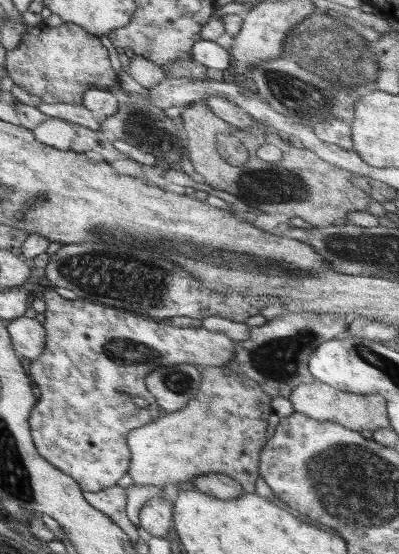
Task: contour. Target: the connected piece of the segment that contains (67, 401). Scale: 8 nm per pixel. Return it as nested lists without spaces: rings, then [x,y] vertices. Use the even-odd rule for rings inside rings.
[[[55,289],[46,291],[44,301],[46,303],[44,328],[47,345],[45,345],[45,353],[42,353],[41,357],[33,359],[29,369],[29,377],[41,389],[41,397],[39,397],[37,405],[34,405],[35,409],[31,411],[28,421],[34,446],[39,455],[50,465],[73,477],[83,492],[99,492],[115,487],[129,469],[130,454],[126,445],[126,435],[159,417],[160,405],[147,391],[143,377],[157,367],[176,363],[189,363],[198,368],[226,365],[229,360],[234,358],[235,341],[222,331],[213,333],[203,327],[175,327],[169,325],[167,321],[154,320],[149,317],[139,319],[139,316],[125,311],[115,313],[118,311],[115,308],[82,300],[79,297],[76,300],[65,299],[57,294]],[[87,349],[89,349],[89,361],[83,359],[83,363],[81,361],[73,363],[73,355],[75,355],[75,359],[77,359],[77,355],[81,359],[85,353],[77,353],[77,351],[87,351]],[[73,365],[79,369],[79,373],[81,373],[81,369],[87,369],[87,365],[89,365],[91,371],[87,371],[87,375],[91,375],[91,377],[75,377]],[[133,397],[143,397],[145,401],[148,401],[149,406],[147,408],[139,408],[138,405],[135,407]]]

